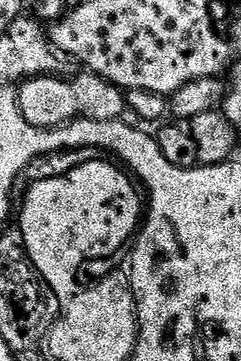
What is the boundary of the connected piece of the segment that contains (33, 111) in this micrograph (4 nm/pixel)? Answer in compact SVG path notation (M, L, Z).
M85 75L85 80L71 84L71 79L58 76L29 78L19 85L20 109L35 128L62 128L73 120L84 117L89 120L118 120L125 115L125 93L117 84L103 80L101 76Z

